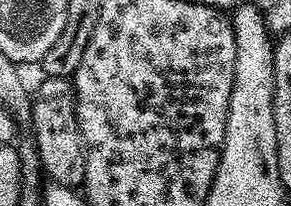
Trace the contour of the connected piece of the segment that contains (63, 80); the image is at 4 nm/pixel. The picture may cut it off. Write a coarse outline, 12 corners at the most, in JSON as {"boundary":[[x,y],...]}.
{"boundary":[[43,76],[31,97],[44,177],[78,189],[87,149],[75,86]]}

